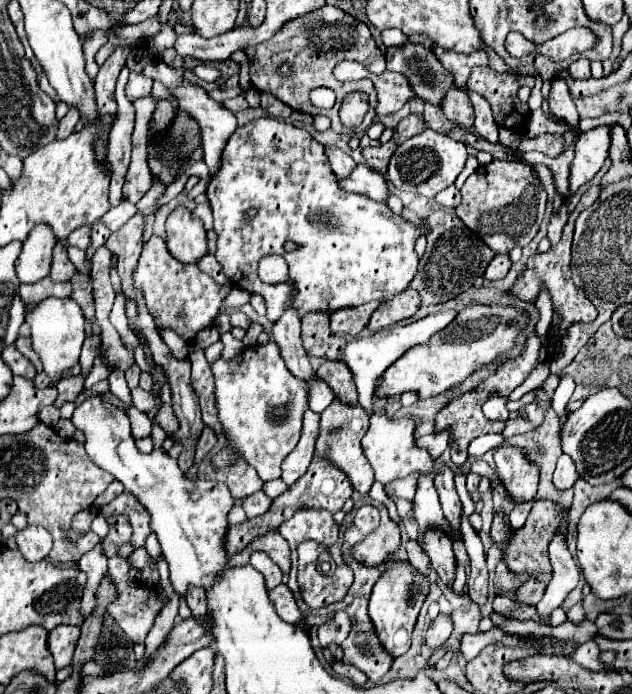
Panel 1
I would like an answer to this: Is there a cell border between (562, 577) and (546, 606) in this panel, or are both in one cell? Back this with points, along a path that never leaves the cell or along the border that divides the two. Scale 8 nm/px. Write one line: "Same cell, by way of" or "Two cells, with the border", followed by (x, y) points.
Same cell, by way of (556, 592)

